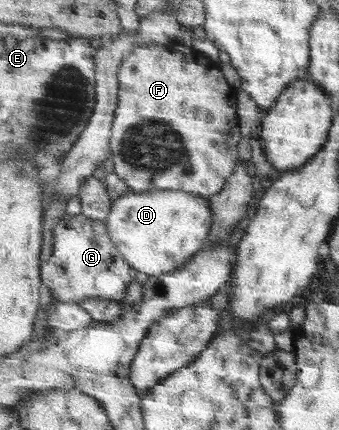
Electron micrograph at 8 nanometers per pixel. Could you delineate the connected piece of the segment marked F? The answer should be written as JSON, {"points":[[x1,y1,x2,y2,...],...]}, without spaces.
{"points":[[175,43,173,47,169,45,147,45,146,47,137,47,134,53,131,53,124,59,124,65,120,68,120,107,117,109,117,115,113,128,113,137,111,141,112,159,114,161,115,172,127,182,136,192,146,192,153,190,183,190,193,192,206,198,213,198,217,194,223,193,223,188,227,186,227,182,238,170,238,164,241,162,242,155,240,147,242,145,242,120,239,115,240,95,233,91,231,97,219,97,219,89,215,89,215,83,221,83,221,79,225,79,223,71,219,69,216,63,211,61,209,57,194,51,193,57,181,54,181,45]]}

